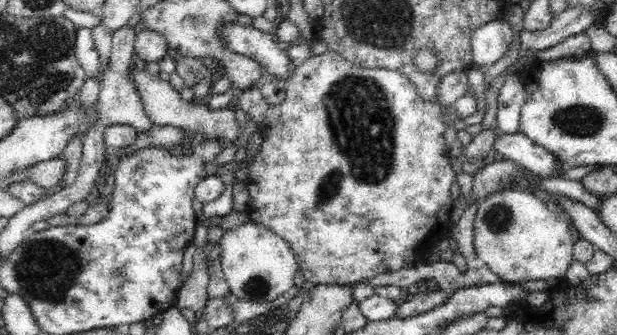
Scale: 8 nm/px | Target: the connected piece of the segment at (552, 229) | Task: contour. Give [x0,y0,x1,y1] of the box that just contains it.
[473,188,575,283]

